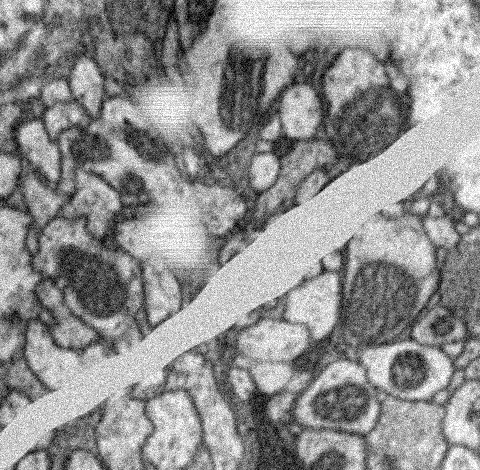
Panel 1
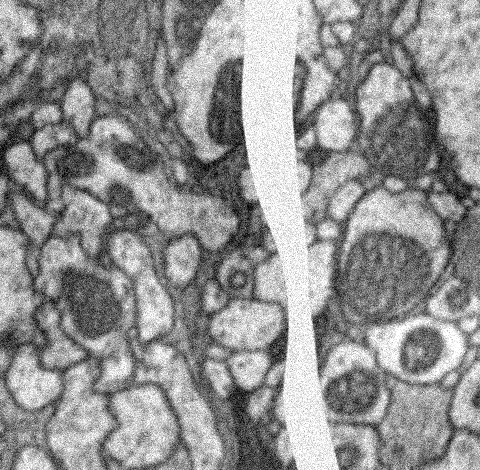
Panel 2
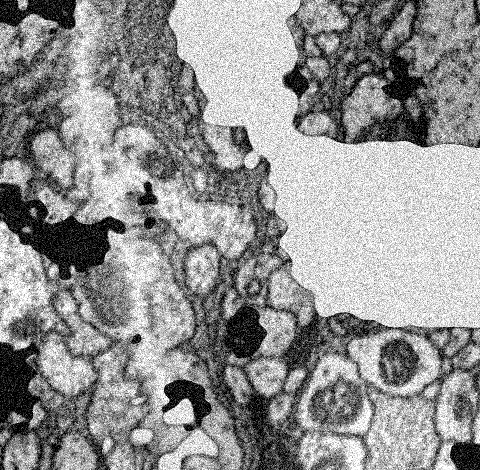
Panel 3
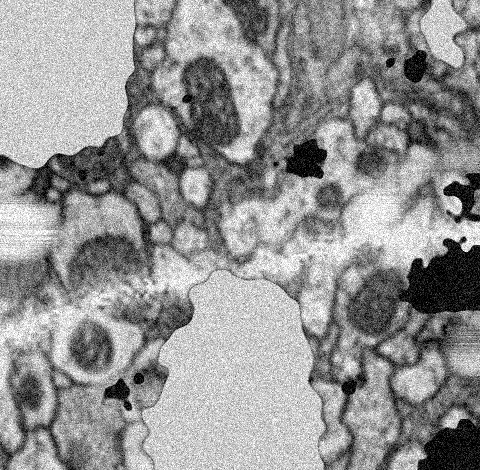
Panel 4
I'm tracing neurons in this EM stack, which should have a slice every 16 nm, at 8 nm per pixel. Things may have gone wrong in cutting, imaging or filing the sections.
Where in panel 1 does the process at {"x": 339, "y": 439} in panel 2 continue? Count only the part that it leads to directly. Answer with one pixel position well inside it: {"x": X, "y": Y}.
{"x": 329, "y": 455}

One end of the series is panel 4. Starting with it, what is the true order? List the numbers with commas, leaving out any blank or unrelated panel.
4, 3, 2, 1

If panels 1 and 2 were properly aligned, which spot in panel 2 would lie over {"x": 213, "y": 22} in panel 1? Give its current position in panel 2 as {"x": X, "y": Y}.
{"x": 202, "y": 44}

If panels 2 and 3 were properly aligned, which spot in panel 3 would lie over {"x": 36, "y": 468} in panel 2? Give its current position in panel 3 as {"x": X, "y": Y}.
{"x": 76, "y": 454}

